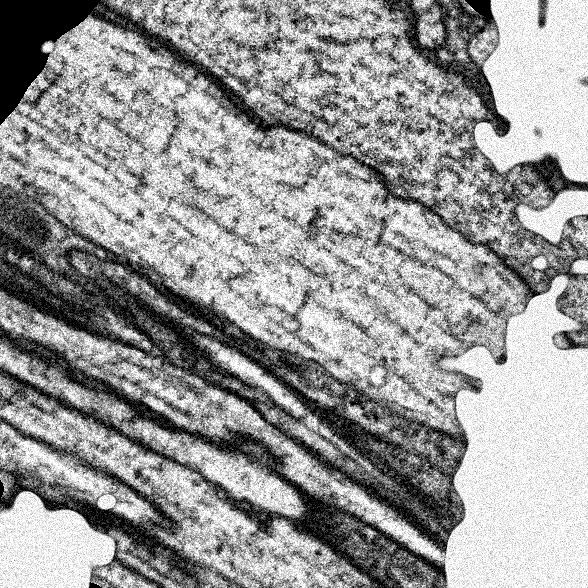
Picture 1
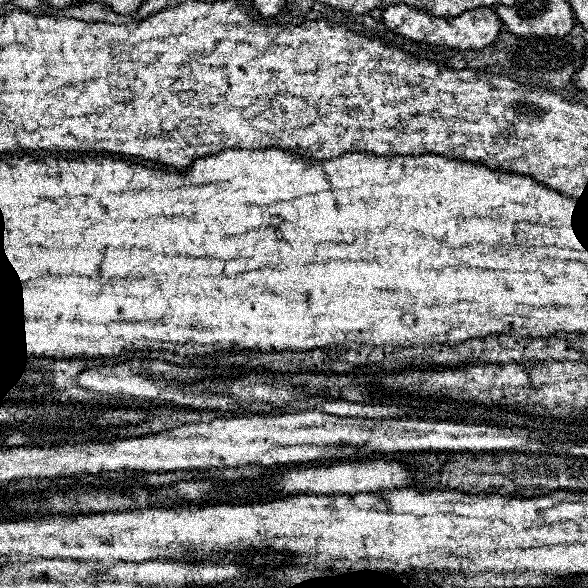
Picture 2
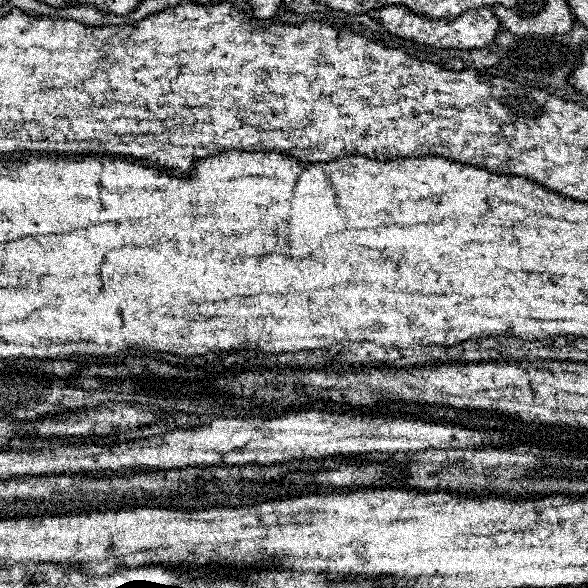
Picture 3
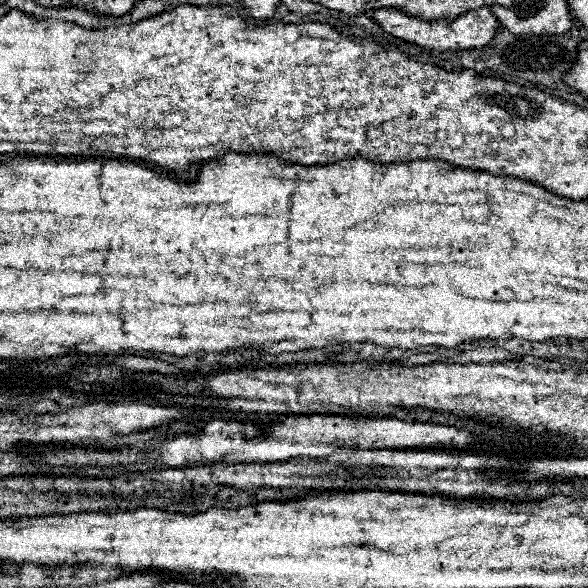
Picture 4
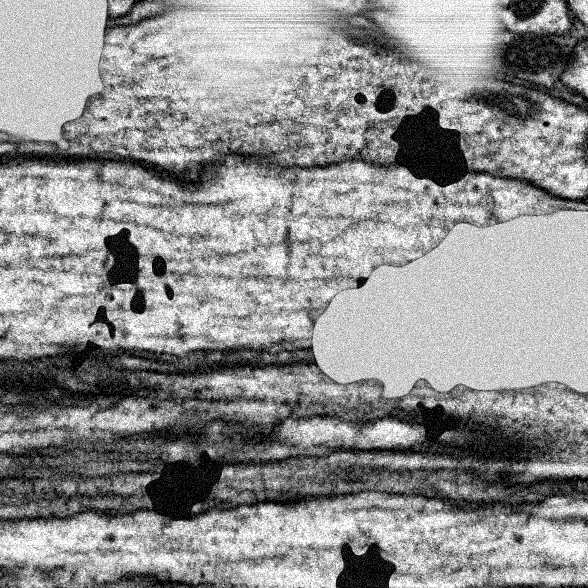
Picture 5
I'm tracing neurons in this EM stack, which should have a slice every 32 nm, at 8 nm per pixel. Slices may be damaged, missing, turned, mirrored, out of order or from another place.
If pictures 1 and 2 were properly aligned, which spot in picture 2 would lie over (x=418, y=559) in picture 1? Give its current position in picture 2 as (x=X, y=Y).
(x=540, y=453)

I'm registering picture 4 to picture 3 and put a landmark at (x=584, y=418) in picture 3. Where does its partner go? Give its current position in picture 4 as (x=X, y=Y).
(x=584, y=418)

